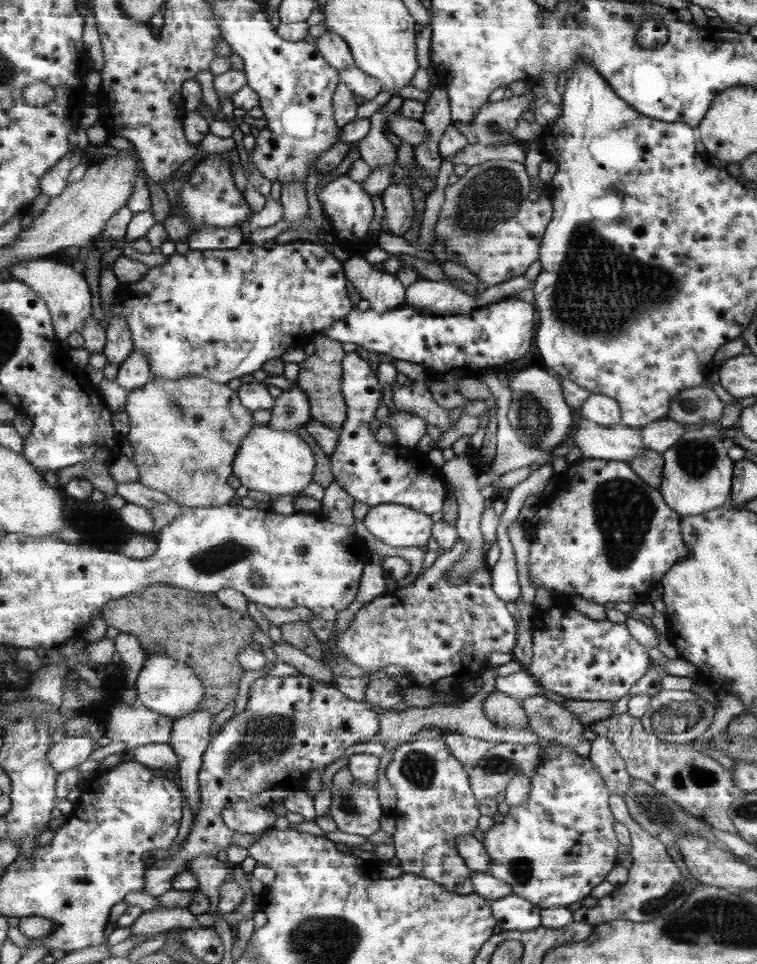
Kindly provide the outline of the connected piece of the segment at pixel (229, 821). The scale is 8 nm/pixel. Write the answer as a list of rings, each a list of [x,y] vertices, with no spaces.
[[[243,800],[222,808],[222,821],[236,833],[259,834],[273,828],[276,817],[272,807],[256,806]]]

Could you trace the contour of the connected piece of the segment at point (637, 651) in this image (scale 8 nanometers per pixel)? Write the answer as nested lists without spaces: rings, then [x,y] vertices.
[[[559,600],[548,610],[536,612],[533,624],[533,659],[529,674],[538,684],[563,696],[567,700],[588,700],[616,702],[626,696],[630,689],[651,669],[652,661],[648,648],[642,646],[628,631],[625,623],[606,620],[592,620],[588,615],[574,610],[574,607]]]

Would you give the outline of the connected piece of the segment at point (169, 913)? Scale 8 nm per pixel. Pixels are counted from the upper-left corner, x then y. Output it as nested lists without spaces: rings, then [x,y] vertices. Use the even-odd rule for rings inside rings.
[[[158,907],[140,914],[131,930],[134,935],[158,936],[178,928],[181,930],[202,928],[196,920],[197,916],[192,915],[187,908]]]

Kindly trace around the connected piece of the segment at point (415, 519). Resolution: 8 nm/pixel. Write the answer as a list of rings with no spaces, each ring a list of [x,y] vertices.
[[[400,504],[370,507],[363,521],[366,530],[372,536],[396,548],[409,546],[424,548],[424,544],[432,536],[430,515]]]

